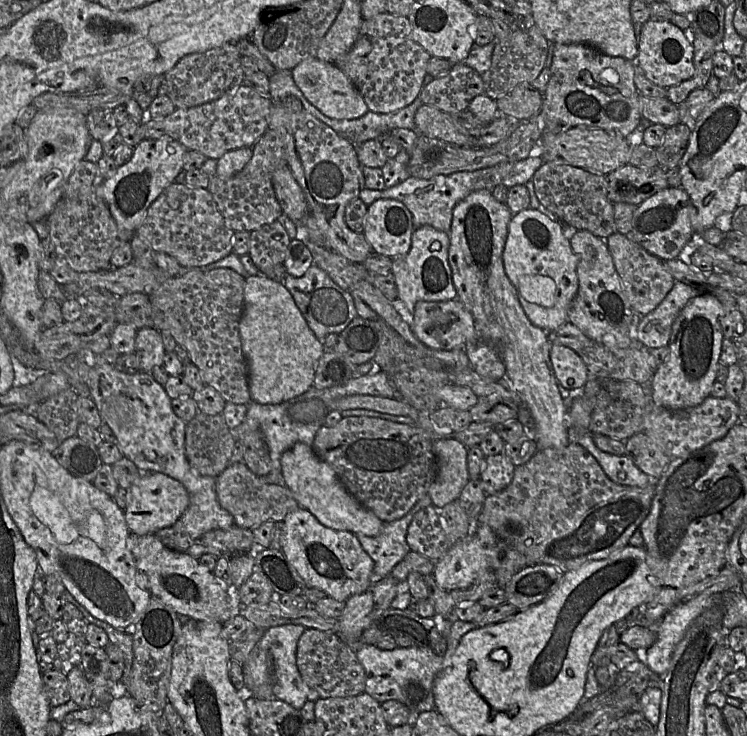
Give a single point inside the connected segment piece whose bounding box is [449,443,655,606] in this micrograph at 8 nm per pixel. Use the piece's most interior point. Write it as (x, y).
(560, 509)

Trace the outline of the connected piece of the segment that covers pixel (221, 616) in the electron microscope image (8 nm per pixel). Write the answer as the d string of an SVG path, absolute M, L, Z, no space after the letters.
M131 532L128 549L132 551L137 567L147 575L151 595L158 597L177 614L187 615L197 621L216 621L223 626L240 614L238 607L231 609L228 585L186 552L178 553L168 549L153 534L137 536Z

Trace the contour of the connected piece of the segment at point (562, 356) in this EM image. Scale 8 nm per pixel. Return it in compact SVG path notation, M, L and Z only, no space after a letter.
M552 343L550 363L556 381L567 390L582 390L589 381L589 373L585 363L569 347Z

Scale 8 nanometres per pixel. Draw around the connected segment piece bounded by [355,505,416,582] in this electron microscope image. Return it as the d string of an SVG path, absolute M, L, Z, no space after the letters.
M415 506L402 518L384 522L382 531L376 536L355 534L363 549L374 562L374 582L391 575L395 565L411 551L406 541L406 535L414 517L411 512Z

